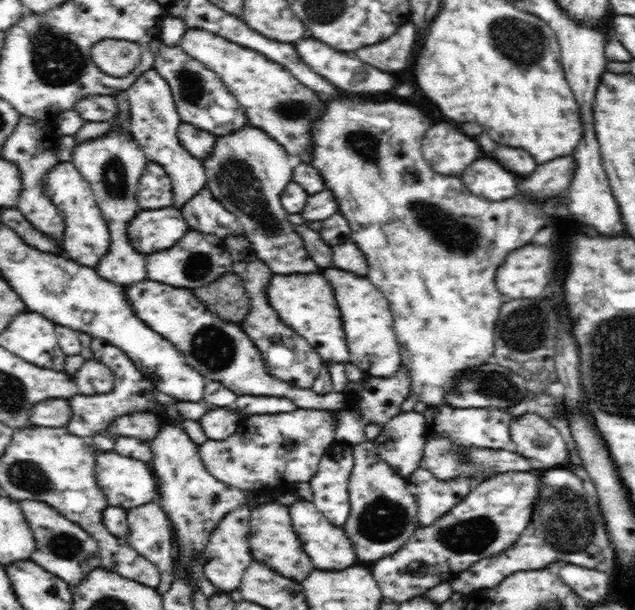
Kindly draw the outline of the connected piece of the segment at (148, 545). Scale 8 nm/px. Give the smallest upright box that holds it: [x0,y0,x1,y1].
[124,502,173,593]

